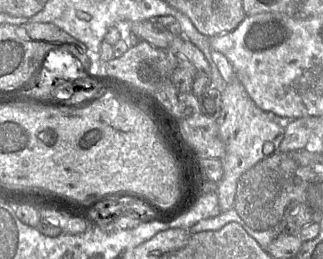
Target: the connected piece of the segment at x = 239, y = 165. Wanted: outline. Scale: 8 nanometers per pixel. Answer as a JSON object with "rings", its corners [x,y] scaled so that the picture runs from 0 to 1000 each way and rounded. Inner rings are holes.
{"rings":[[[737,301],[706,320],[687,355],[687,425],[672,475],[678,525],[697,556],[697,598],[684,614],[690,680],[672,707],[672,753],[684,819],[697,819],[724,799],[734,707],[749,672],[864,583],[882,494],[786,398]]]}

